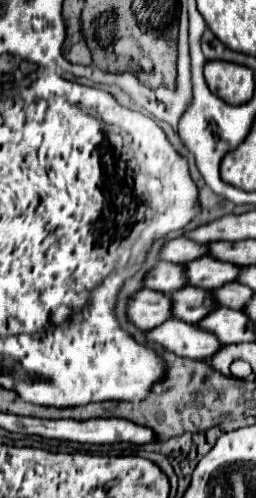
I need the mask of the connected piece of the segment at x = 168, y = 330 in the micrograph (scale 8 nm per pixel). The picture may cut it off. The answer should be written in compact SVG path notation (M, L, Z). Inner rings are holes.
M182 320L164 322L164 326L146 332L146 338L184 358L208 360L222 348L222 342L216 338L216 334L200 330L198 326L186 324Z

